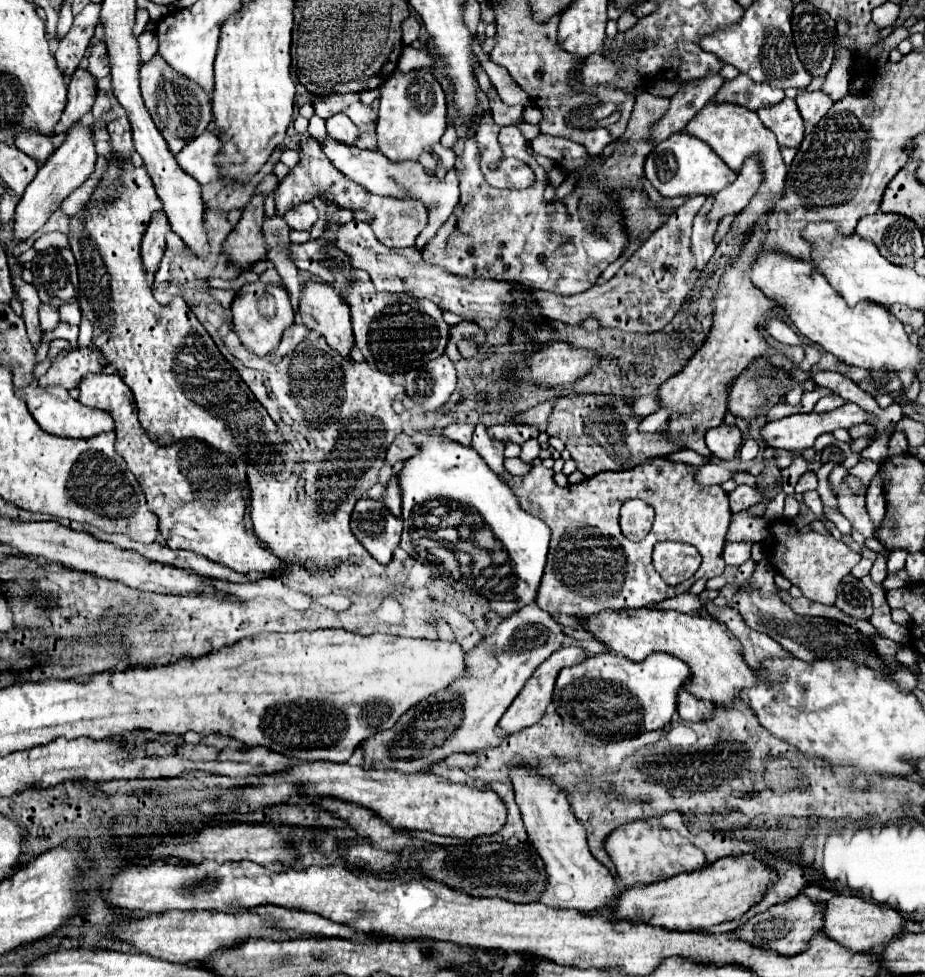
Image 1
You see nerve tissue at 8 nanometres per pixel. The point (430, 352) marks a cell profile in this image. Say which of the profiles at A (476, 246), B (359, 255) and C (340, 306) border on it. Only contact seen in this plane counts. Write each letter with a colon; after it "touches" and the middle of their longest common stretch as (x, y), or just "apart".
A: apart
B: touches (407, 294)
C: touches (349, 316)

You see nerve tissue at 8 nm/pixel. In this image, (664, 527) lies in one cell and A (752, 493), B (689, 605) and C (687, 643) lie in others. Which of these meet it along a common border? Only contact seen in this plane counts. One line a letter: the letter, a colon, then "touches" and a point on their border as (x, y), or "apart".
A: touches (729, 503)
B: touches (669, 598)
C: touches (614, 610)

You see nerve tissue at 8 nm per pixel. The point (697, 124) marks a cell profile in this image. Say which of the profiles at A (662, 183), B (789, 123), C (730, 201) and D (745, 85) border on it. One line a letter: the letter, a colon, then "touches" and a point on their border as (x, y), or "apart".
A: touches (712, 149)
B: touches (767, 128)
C: touches (760, 184)
D: touches (735, 104)

